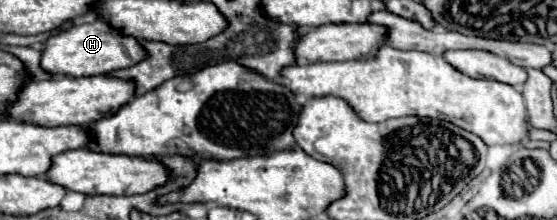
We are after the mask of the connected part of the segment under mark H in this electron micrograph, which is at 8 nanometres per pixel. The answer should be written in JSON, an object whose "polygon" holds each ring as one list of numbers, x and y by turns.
{"polygon":[[94,19,76,23,70,29,52,35,46,41,46,49,42,53,42,67,54,75,84,77,84,75,106,75,116,69,132,67,142,59,146,59,146,51,142,51,140,39,134,39,132,35,122,35,122,31,114,31,110,23]]}

